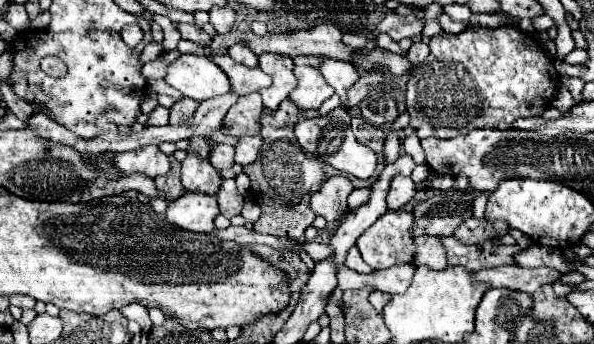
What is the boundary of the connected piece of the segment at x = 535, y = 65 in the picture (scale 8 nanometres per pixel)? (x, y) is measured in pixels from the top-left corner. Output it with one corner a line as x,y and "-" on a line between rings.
503,25
497,29
467,27
459,35
441,33
431,39
429,47
429,57
419,67
411,69
405,89
405,105
411,115
409,125
415,129
419,139
451,139
457,137
461,129
509,129
519,117
539,117
543,109
549,107
553,93
559,87
559,73
555,71
553,61
545,55
541,45
537,47
535,41
513,25

